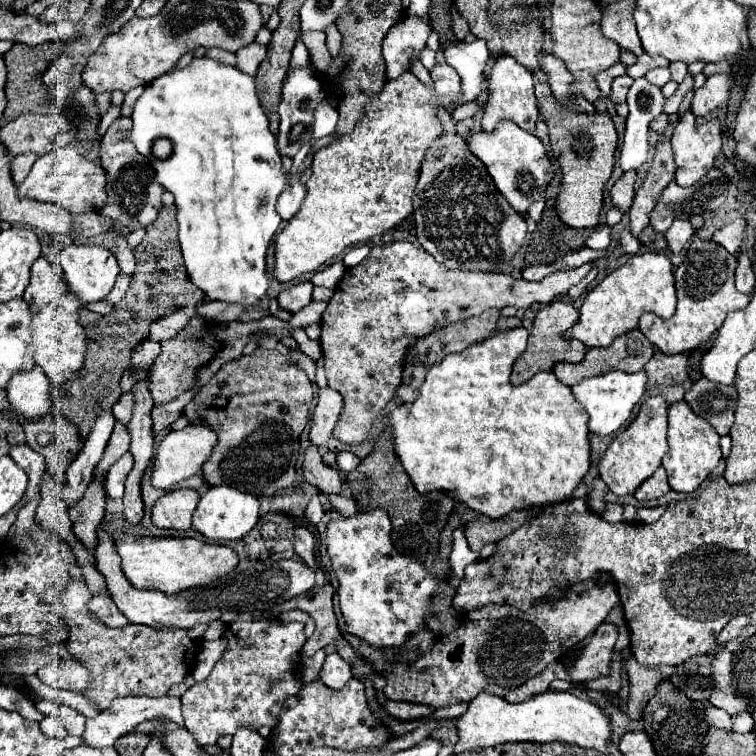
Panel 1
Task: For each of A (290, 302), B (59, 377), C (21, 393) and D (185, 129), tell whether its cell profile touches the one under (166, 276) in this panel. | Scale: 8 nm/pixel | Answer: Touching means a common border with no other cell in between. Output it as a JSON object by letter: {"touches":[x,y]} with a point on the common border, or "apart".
{"A":"apart","B":{"touches":[86,345]},"C":{"touches":[52,408]},"D":{"touches":[182,254]}}

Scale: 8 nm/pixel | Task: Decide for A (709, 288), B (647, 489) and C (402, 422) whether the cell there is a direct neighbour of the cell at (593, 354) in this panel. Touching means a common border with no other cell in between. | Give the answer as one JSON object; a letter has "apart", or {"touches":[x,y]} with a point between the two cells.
{"A":{"touches":[646,337]},"B":"apart","C":{"touches":[559,379]}}

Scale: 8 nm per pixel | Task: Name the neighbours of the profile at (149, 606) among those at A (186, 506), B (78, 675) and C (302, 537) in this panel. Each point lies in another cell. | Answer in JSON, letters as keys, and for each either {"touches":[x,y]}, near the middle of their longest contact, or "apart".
{"A":"apart","B":"apart","C":{"touches":[307,565]}}

